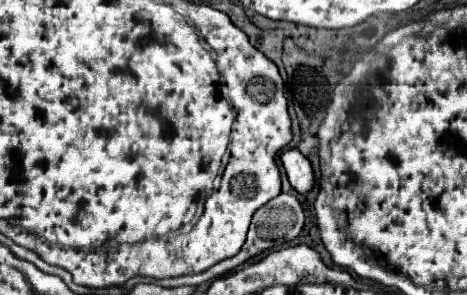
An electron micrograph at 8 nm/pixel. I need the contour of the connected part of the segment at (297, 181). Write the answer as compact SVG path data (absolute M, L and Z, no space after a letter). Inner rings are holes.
M288 149L282 153L282 163L288 175L290 185L298 193L308 193L314 187L314 171L310 161L298 151L298 149Z

